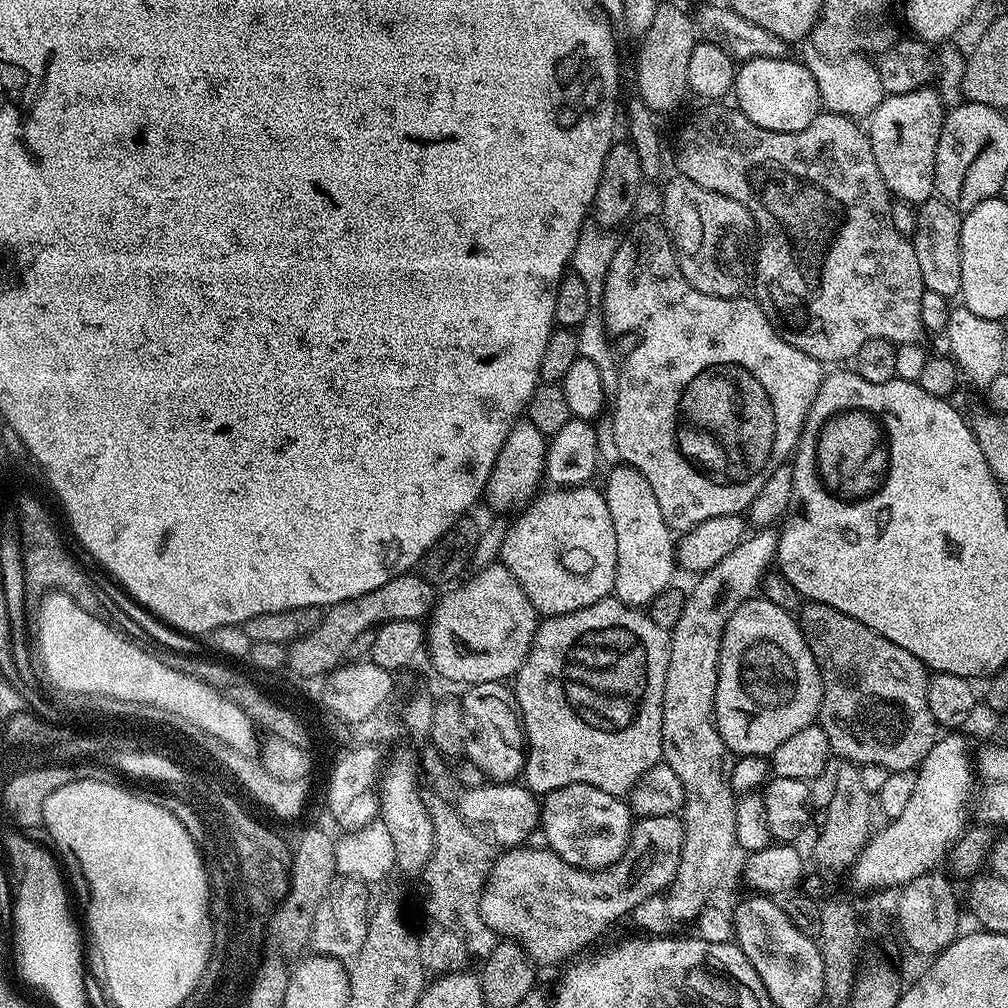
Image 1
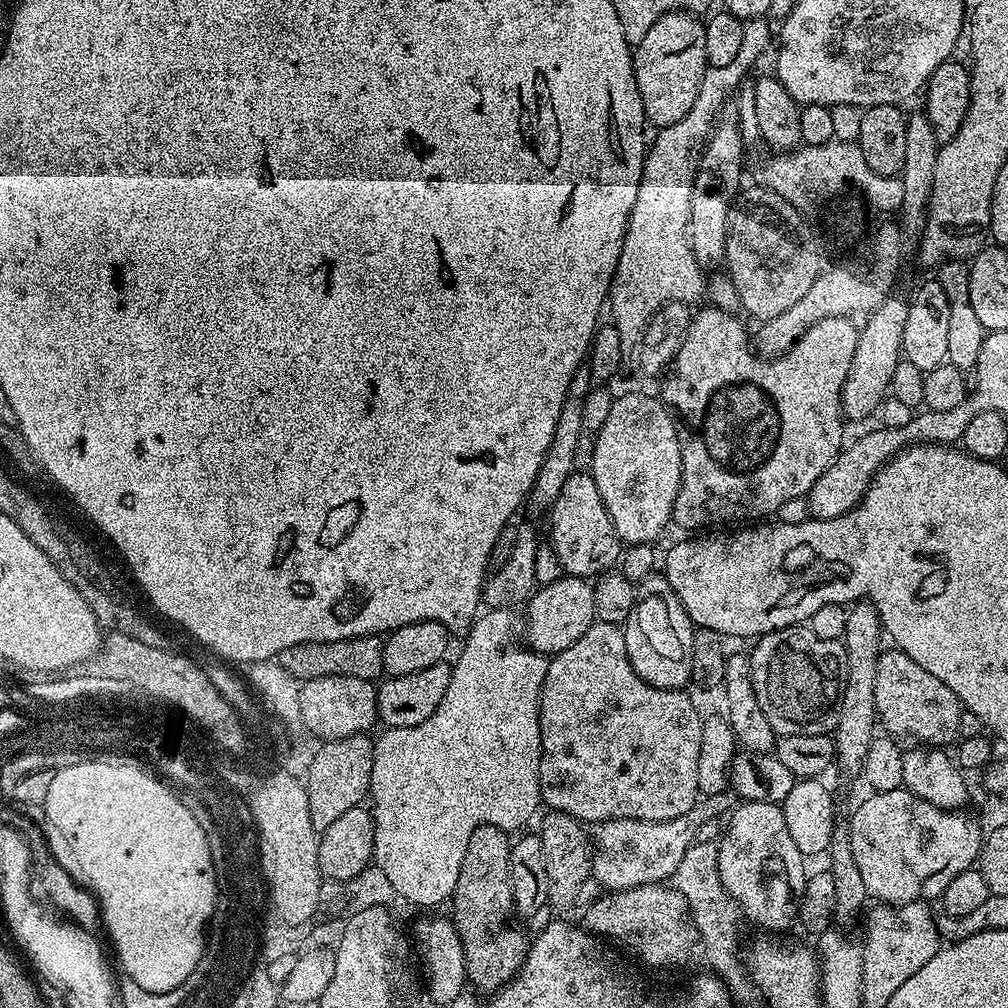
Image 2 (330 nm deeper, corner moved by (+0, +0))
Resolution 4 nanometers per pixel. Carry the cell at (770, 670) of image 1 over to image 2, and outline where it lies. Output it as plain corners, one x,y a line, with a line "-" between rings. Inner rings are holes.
791,624
788,628
766,633
753,644
756,645
750,651
750,659
754,694
777,737
835,733
840,699
844,697
844,679
848,676
843,643
818,638
818,634
806,626

